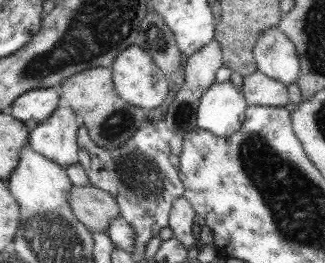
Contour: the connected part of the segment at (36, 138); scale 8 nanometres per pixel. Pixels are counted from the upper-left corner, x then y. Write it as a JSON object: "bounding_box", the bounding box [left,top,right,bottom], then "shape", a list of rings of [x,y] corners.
{"bounding_box":[30,103,79,168],"shape":[[[63,103],[50,119],[31,131],[30,142],[36,152],[66,168],[79,164],[79,124],[74,109]]]}

